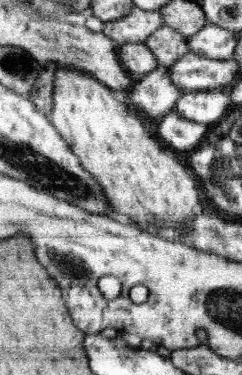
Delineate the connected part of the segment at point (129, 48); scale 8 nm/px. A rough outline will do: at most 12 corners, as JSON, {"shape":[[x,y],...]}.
{"shape":[[145,43],[118,48],[121,63],[137,81],[160,65]]}

